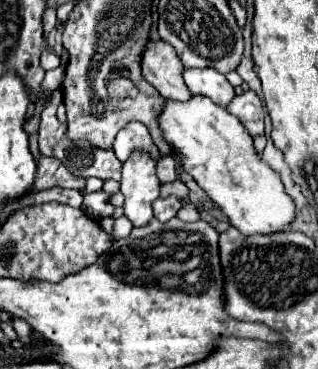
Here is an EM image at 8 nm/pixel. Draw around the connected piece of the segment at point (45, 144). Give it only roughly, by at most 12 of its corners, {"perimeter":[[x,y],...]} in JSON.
{"perimeter":[[61,91],[41,111],[39,150],[75,177],[121,181],[113,149],[66,137]]}

